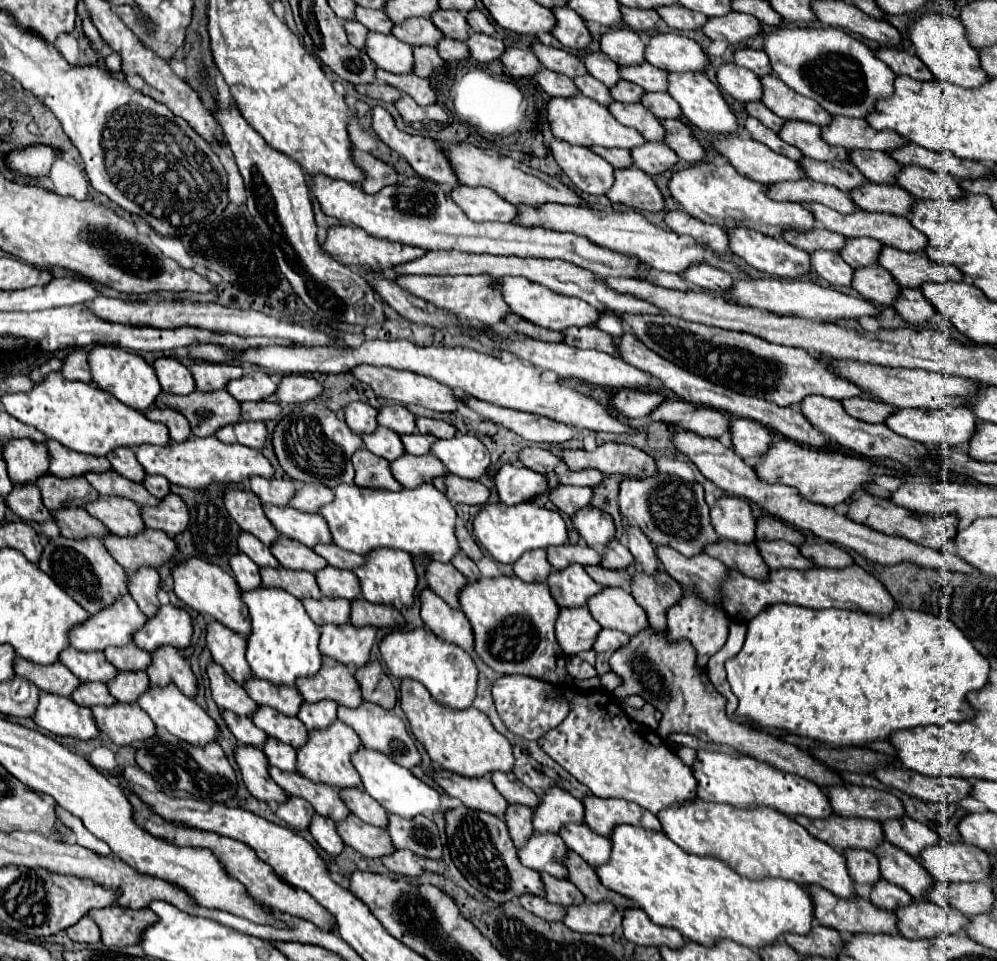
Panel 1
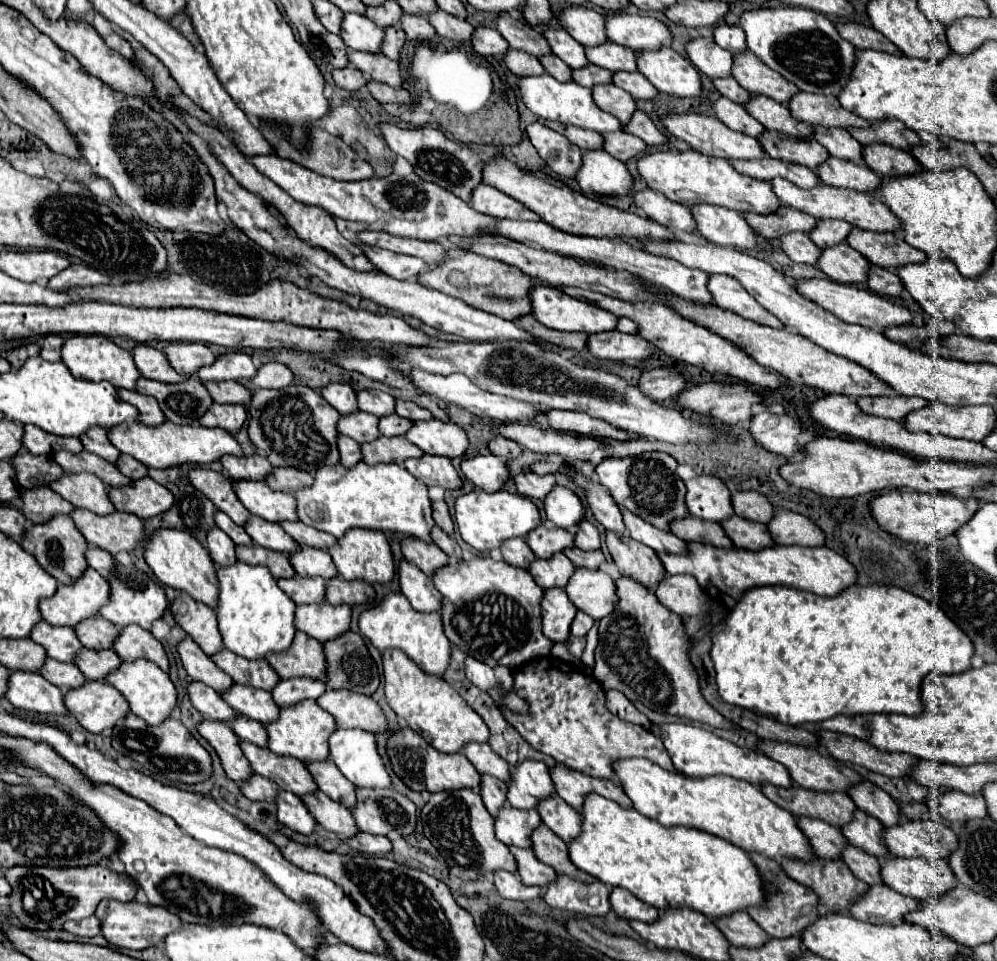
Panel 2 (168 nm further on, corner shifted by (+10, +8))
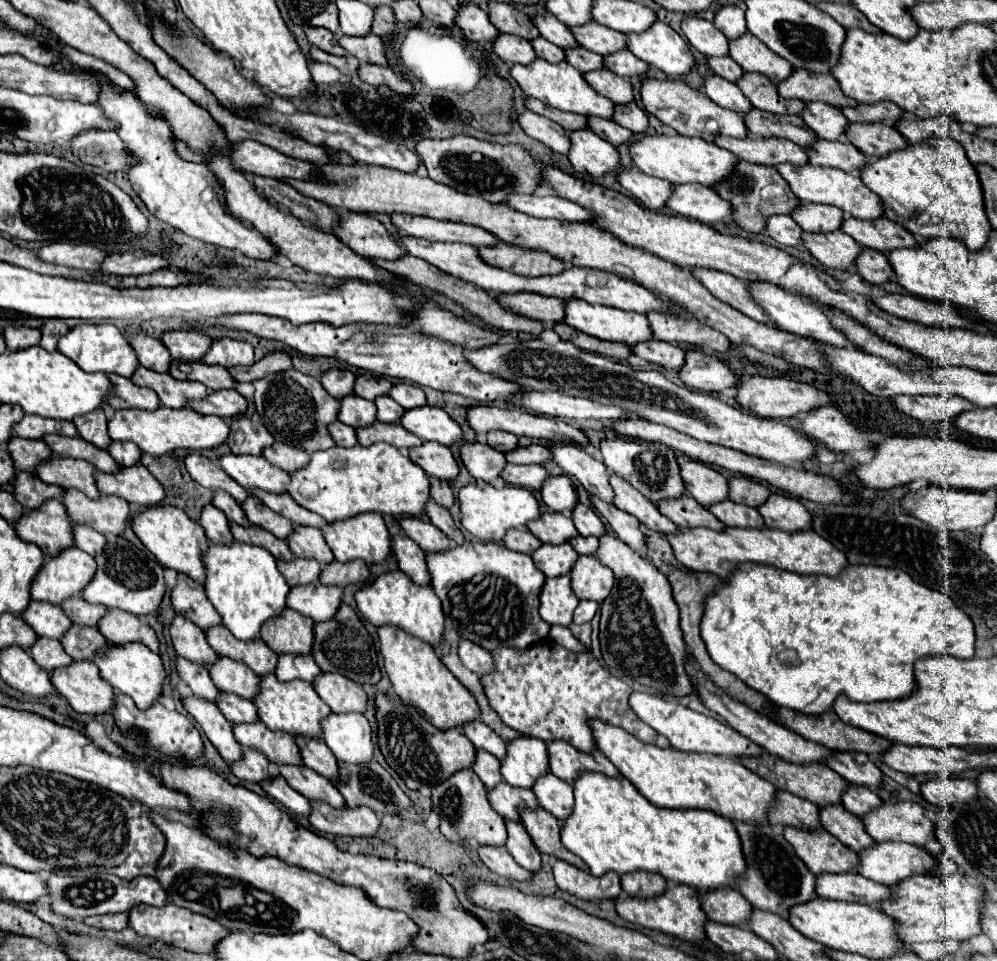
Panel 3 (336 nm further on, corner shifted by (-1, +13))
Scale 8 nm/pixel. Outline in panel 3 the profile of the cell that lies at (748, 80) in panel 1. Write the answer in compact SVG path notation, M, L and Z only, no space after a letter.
M688 17L682 23L682 31L688 39L688 43L698 49L706 57L726 57L728 55L728 39L720 29L714 27L714 23L700 19L700 17Z

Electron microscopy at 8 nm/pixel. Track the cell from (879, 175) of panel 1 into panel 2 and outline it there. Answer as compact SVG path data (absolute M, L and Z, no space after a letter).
M813 126L813 138L829 150L831 156L851 162L861 162L863 146L851 138L847 130L841 128L827 128L827 126Z

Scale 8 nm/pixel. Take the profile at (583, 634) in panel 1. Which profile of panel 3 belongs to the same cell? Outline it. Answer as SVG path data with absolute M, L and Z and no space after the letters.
M568 575L548 579L540 595L540 617L550 625L568 627L578 603L580 599L574 595Z

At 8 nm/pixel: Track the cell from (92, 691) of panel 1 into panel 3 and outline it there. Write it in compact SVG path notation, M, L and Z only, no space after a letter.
M40 637L36 641L36 645L32 647L30 655L34 657L34 661L44 669L44 671L54 671L54 669L62 669L72 665L72 657L64 651L60 641L52 641L48 637Z

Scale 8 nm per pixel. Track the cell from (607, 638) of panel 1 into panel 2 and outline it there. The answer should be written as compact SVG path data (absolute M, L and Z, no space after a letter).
M577 612L573 622L571 622L571 634L573 636L585 636L589 632L589 628L593 626L593 618L589 618L589 614L585 612Z

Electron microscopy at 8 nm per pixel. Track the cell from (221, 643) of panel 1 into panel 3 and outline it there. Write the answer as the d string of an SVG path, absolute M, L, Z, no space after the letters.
M178 575L178 583L172 589L172 607L178 615L184 615L192 623L196 623L202 631L220 625L220 615L212 609L204 587L192 581L188 575Z

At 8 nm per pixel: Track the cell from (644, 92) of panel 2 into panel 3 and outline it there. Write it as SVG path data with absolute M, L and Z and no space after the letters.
M614 53L612 57L604 57L604 67L614 71L618 77L646 77L650 65L640 61L634 53Z

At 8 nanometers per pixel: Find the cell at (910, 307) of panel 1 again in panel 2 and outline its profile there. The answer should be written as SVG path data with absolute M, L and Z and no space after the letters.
M875 264L869 266L869 278L867 278L867 288L871 292L877 292L881 296L893 296L897 298L899 292L903 290L903 284L899 280L897 274L885 270L885 268L879 268Z

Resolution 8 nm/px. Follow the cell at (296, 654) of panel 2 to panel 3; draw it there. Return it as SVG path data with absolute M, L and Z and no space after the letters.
M288 609L284 619L264 625L262 641L278 655L310 655L314 645L314 621Z

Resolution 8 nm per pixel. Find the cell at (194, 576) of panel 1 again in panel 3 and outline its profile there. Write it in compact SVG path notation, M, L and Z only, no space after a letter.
M170 505L150 507L150 509L146 509L146 511L142 511L142 513L138 513L134 517L132 529L136 531L140 541L156 555L156 559L164 567L174 569L178 573L184 573L184 575L188 575L194 581L204 585L204 561L202 561L202 555L206 553L210 543L208 543L208 537L204 533L204 529L200 529L200 525L196 521L192 521L184 511L180 511L176 507L170 507Z

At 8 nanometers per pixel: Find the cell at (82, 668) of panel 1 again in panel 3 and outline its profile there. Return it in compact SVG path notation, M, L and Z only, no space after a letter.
M32 601L32 605L28 607L28 613L24 613L24 621L40 637L50 637L50 639L58 639L58 641L72 627L72 621L60 607L40 603L40 601Z

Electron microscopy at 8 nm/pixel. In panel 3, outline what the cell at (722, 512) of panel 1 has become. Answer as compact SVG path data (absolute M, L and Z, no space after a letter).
M686 461L680 465L680 471L686 483L686 493L692 495L700 505L710 507L718 501L728 499L730 485L720 471L700 461Z

